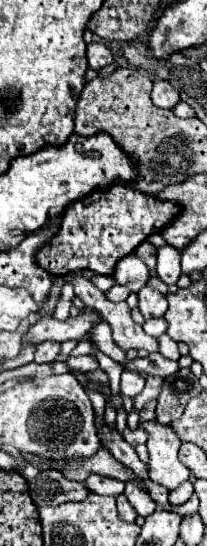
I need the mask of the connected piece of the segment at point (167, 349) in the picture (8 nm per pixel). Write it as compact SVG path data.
M163 333L163 337L161 339L157 339L159 341L159 353L163 355L163 357L167 357L167 359L173 359L173 361L177 361L181 355L179 355L179 349L177 349L177 343L167 335L167 333Z

